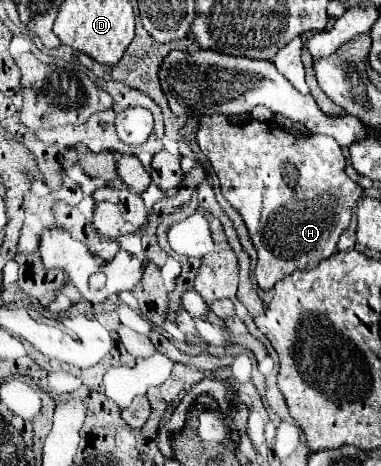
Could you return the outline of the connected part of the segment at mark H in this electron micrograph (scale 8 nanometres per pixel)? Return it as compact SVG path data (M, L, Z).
M211 115L201 117L197 145L209 157L215 175L219 177L223 197L239 211L249 229L251 241L259 253L255 279L261 289L271 289L279 279L297 269L313 269L321 259L327 259L337 251L337 241L349 227L353 209L365 193L361 185L347 177L345 157L337 141L317 133L291 135L273 123L255 119L233 125L223 115Z

